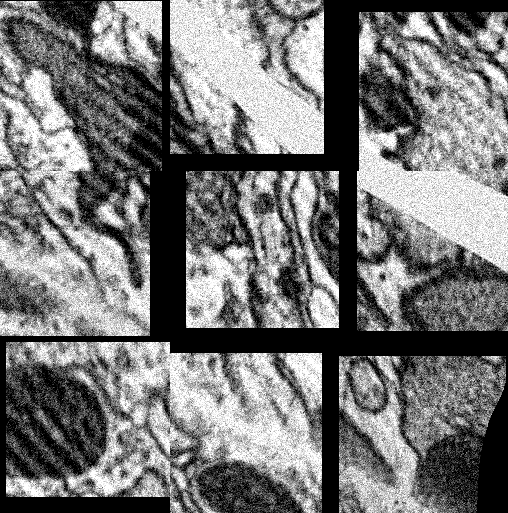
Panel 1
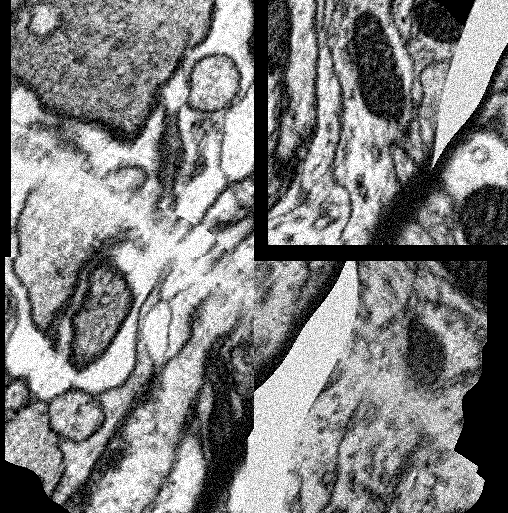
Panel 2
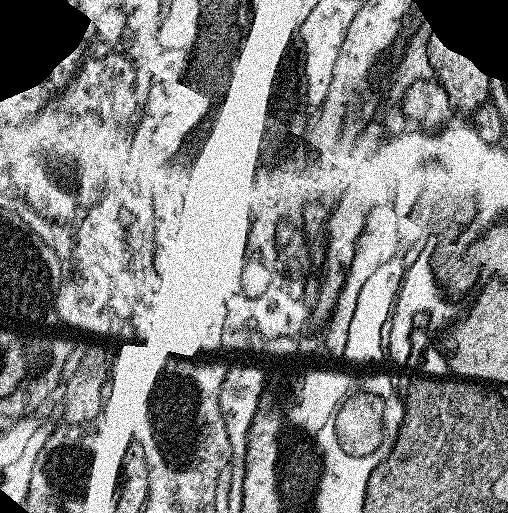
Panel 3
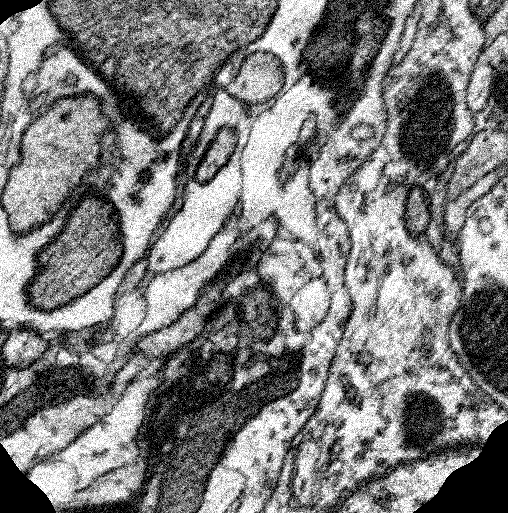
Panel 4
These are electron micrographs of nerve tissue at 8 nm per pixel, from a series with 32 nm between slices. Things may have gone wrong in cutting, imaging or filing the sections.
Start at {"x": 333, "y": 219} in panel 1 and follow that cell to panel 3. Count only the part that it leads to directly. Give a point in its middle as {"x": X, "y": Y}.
{"x": 420, "y": 338}

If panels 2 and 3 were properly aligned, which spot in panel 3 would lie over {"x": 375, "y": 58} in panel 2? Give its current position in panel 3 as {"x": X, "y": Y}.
{"x": 173, "y": 430}

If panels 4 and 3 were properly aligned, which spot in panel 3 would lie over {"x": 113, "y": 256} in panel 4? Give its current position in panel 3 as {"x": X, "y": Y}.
{"x": 436, "y": 257}

